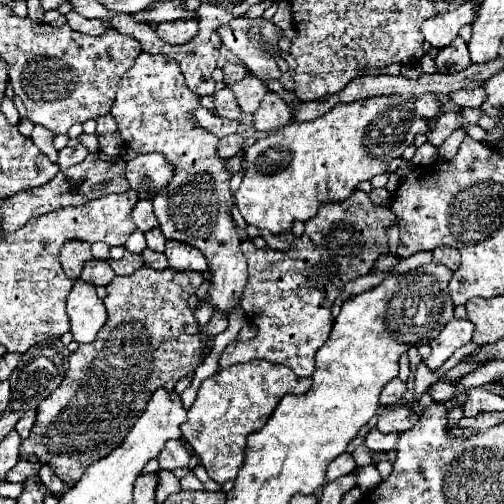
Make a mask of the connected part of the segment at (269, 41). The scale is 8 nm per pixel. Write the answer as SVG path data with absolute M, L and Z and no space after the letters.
M238 18L232 20L230 24L222 26L220 30L220 38L224 42L226 48L230 48L248 68L248 72L252 76L256 76L262 84L268 84L270 80L278 80L282 70L278 68L278 56L280 56L280 48L278 48L278 34L282 32L278 26L272 24L272 20L264 20L264 18Z

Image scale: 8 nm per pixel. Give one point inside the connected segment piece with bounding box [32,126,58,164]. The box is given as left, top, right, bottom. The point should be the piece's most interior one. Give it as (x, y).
(41, 137)

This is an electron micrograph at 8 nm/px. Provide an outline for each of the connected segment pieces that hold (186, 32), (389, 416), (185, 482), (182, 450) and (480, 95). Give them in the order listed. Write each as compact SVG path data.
M174 20L174 22L162 22L156 28L156 34L160 40L168 44L186 44L194 38L194 32L198 32L198 20Z
M400 406L398 410L390 410L390 408L380 408L378 410L378 424L376 428L382 434L390 434L390 432L406 432L410 428L414 428L414 424L418 422L418 414L412 412L406 406Z
M193 472L188 473L185 477L180 479L180 485L182 490L204 490L203 484Z
M170 440L170 442L166 442L162 454L158 456L158 462L160 462L162 470L186 468L190 462L190 454L180 440Z
M478 86L474 90L462 88L452 94L452 100L462 108L480 108L482 102L486 100L486 92L484 92L484 86Z

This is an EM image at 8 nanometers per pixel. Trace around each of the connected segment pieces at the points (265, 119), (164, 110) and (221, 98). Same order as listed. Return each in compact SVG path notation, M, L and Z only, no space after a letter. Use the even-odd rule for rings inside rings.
M268 92L260 102L258 112L254 114L254 126L256 130L266 130L266 132L280 130L290 122L290 118L292 118L290 106L276 92Z
M140 52L136 64L118 84L112 112L118 120L118 132L128 148L138 152L162 152L174 164L174 180L166 192L152 200L158 226L168 240L190 244L206 256L212 274L206 302L212 304L216 312L228 316L236 306L240 306L240 298L248 282L248 270L230 216L230 208L234 204L230 194L232 174L224 168L226 160L216 156L218 138L204 128L192 126L192 114L200 106L198 102L200 96L190 92L176 60Z
M222 88L214 94L214 112L222 118L240 118L242 110L234 98L234 94L228 88Z

